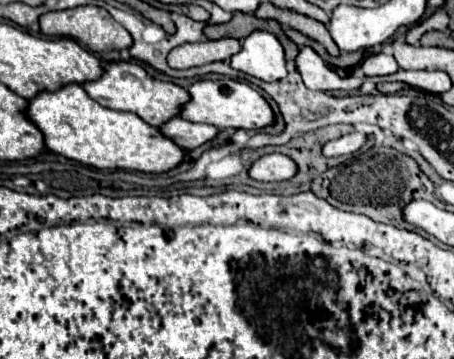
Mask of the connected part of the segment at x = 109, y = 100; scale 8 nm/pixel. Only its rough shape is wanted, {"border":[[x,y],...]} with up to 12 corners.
{"border":[[108,62],[82,88],[100,106],[160,126],[190,94],[142,66]]}

